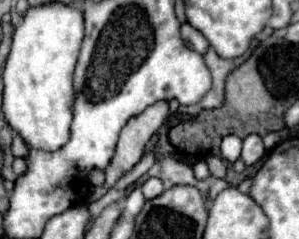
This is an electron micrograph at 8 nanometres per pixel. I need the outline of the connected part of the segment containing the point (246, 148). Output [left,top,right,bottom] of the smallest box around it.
[241,134,265,166]

